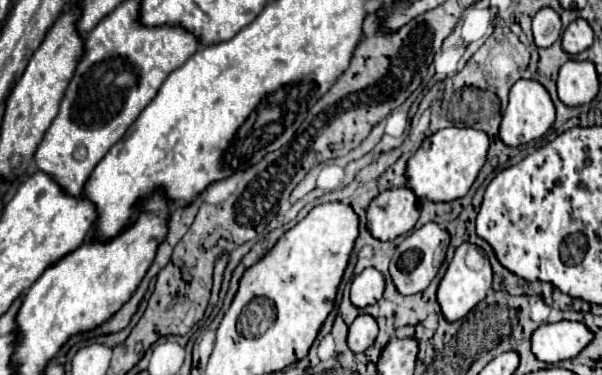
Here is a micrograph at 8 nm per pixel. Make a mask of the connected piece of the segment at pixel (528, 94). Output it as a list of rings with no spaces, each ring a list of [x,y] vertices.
[[[518,80],[510,90],[510,102],[506,108],[506,114],[500,124],[500,138],[508,146],[520,146],[534,138],[540,138],[546,134],[546,130],[552,126],[556,118],[554,102],[546,90],[544,84],[538,80]]]

